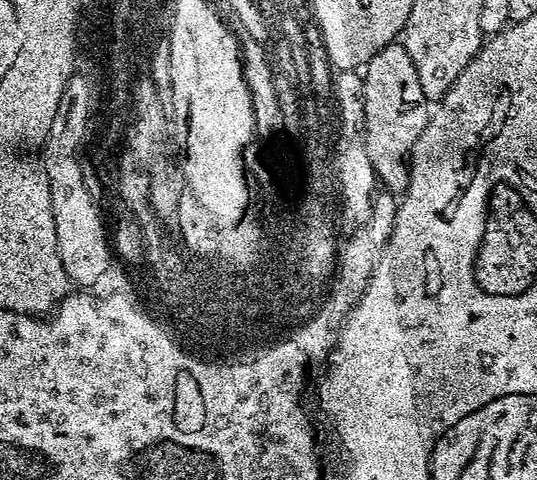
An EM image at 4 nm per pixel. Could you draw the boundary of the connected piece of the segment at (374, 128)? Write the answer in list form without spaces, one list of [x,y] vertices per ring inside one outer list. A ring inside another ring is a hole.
[[[394,41],[382,48],[363,67],[364,80],[364,132],[362,139],[369,154],[370,164],[376,173],[376,181],[383,189],[403,192],[408,189],[409,158],[412,145],[426,128],[430,117],[430,102],[424,97],[418,84],[418,74],[410,54],[399,42]]]

